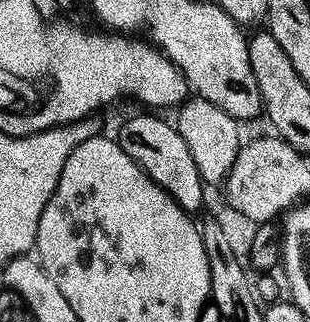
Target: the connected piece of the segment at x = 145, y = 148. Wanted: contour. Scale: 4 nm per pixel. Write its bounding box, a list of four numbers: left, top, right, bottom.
[119,116,207,215]

